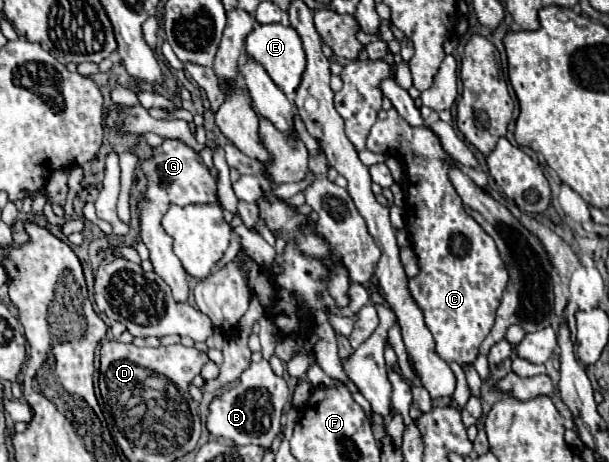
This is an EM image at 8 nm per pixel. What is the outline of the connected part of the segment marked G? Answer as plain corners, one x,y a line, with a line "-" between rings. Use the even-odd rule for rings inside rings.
165,139
159,147
155,147
151,151
151,159
141,161
141,167
143,167
143,173
147,177
147,191
145,191
143,203
139,203
139,233
141,233
141,239
151,253
151,263
155,267
155,273
171,287
175,301
185,303
189,297
187,273
171,249
173,239
163,231
161,217
171,203
177,203
177,205
219,203
217,183
209,175
209,171
199,163
197,153
193,149
189,149
185,143
181,143
179,139

